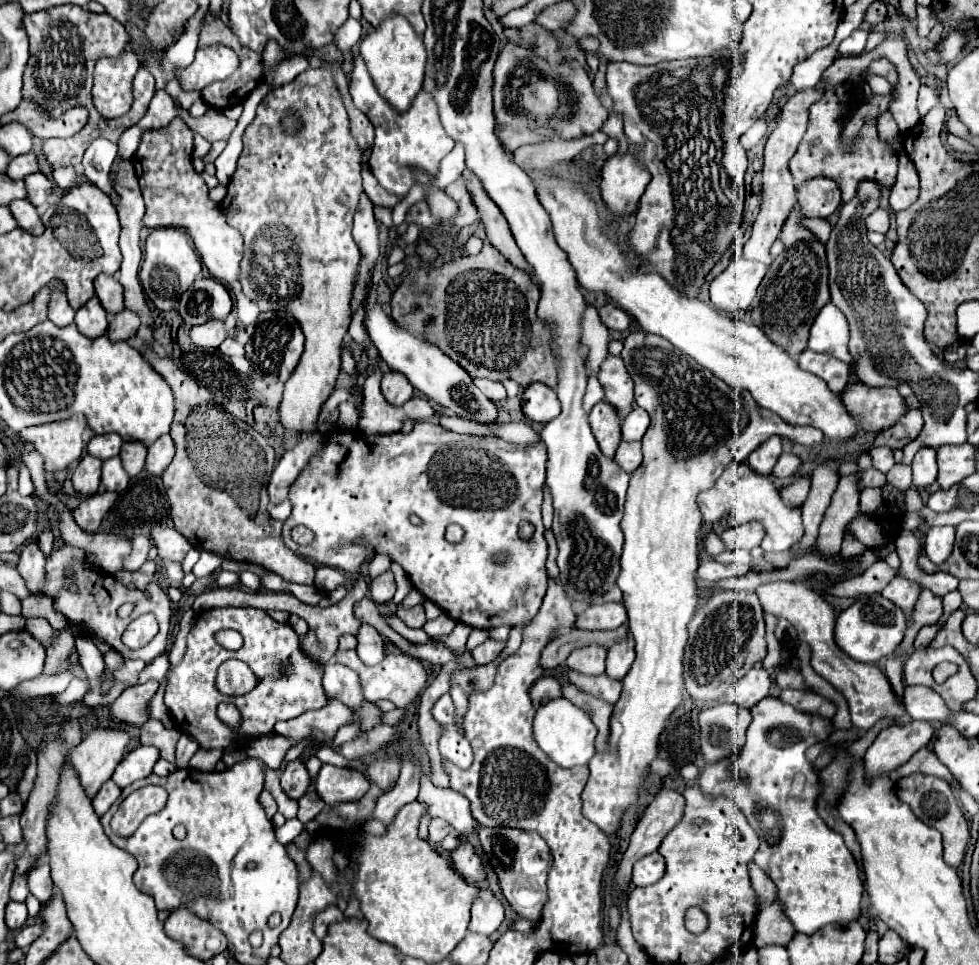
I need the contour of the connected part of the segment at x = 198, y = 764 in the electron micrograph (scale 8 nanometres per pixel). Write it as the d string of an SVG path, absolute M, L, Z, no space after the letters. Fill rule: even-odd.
M200 748L194 758L190 760L190 766L202 772L212 772L216 768L216 762L222 758L222 750L218 748Z

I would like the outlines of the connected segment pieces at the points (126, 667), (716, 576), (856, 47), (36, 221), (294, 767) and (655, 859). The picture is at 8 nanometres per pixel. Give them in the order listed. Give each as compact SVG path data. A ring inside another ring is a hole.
M124 658L124 664L112 676L114 676L114 680L120 680L120 682L134 686L134 684L138 684L138 674L142 672L144 666L146 664L142 660L126 660Z
M704 550L700 554L700 568L698 568L698 578L708 580L708 582L718 582L724 578L734 578L736 572L732 570L732 566L720 564L716 562L712 556L708 556Z
M854 30L842 44L840 44L840 50L850 54L850 52L862 52L864 50L864 44L868 40L868 30Z
M14 200L10 204L10 210L12 210L14 218L18 220L20 228L28 230L34 236L40 236L44 232L44 224L40 222L40 214L30 200Z
M294 760L294 762L288 762L282 776L280 776L280 784L282 784L282 790L298 800L302 798L302 794L306 794L306 790L310 788L310 774L304 766L302 760Z
M656 852L656 854L648 854L642 860L638 860L634 864L634 872L632 872L632 884L634 886L650 886L656 884L666 872L666 864L664 858Z

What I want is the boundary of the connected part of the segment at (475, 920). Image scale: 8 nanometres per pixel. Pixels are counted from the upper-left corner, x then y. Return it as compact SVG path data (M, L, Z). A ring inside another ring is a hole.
M480 886L478 896L472 904L472 920L470 920L468 930L490 936L492 932L496 932L500 928L502 920L504 920L502 902L488 888Z

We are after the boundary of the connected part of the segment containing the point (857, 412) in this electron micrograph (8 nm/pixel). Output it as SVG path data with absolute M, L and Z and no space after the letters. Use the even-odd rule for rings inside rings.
M864 384L850 386L844 392L844 404L866 432L890 428L906 410L904 398L896 388L870 388Z

